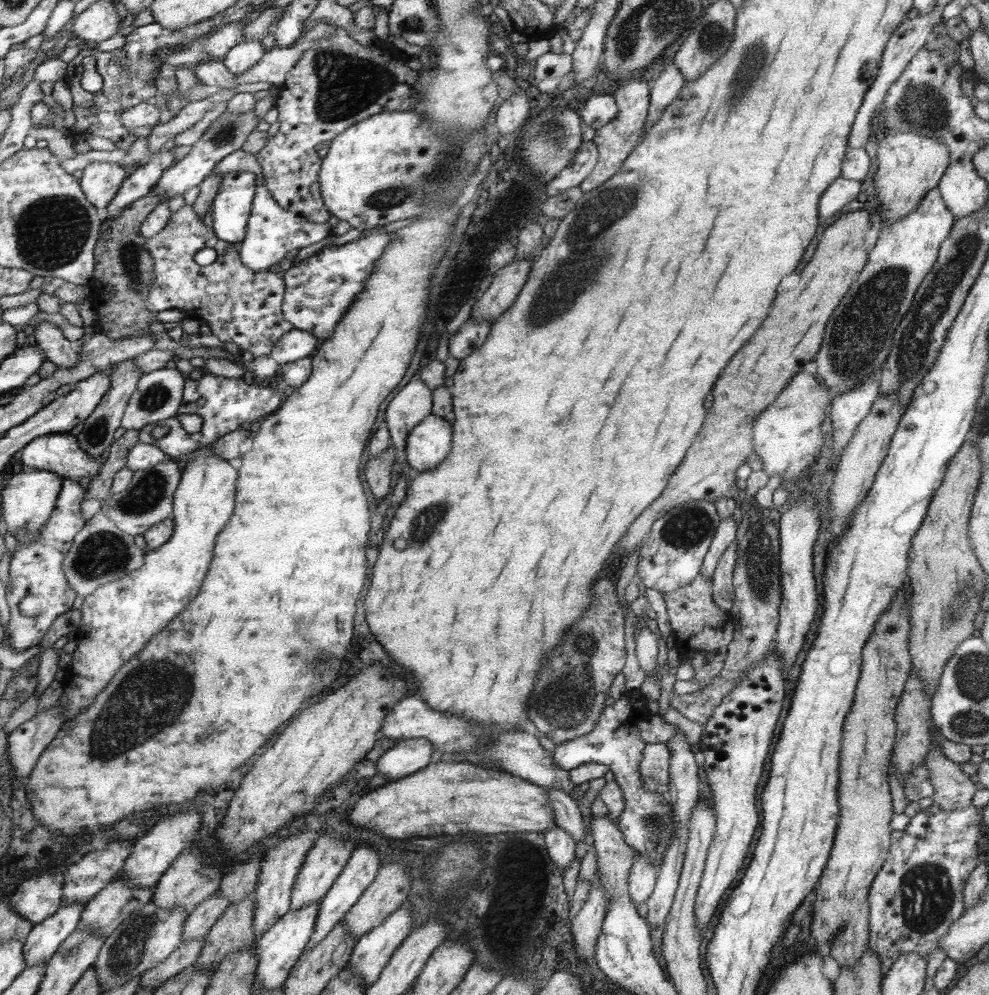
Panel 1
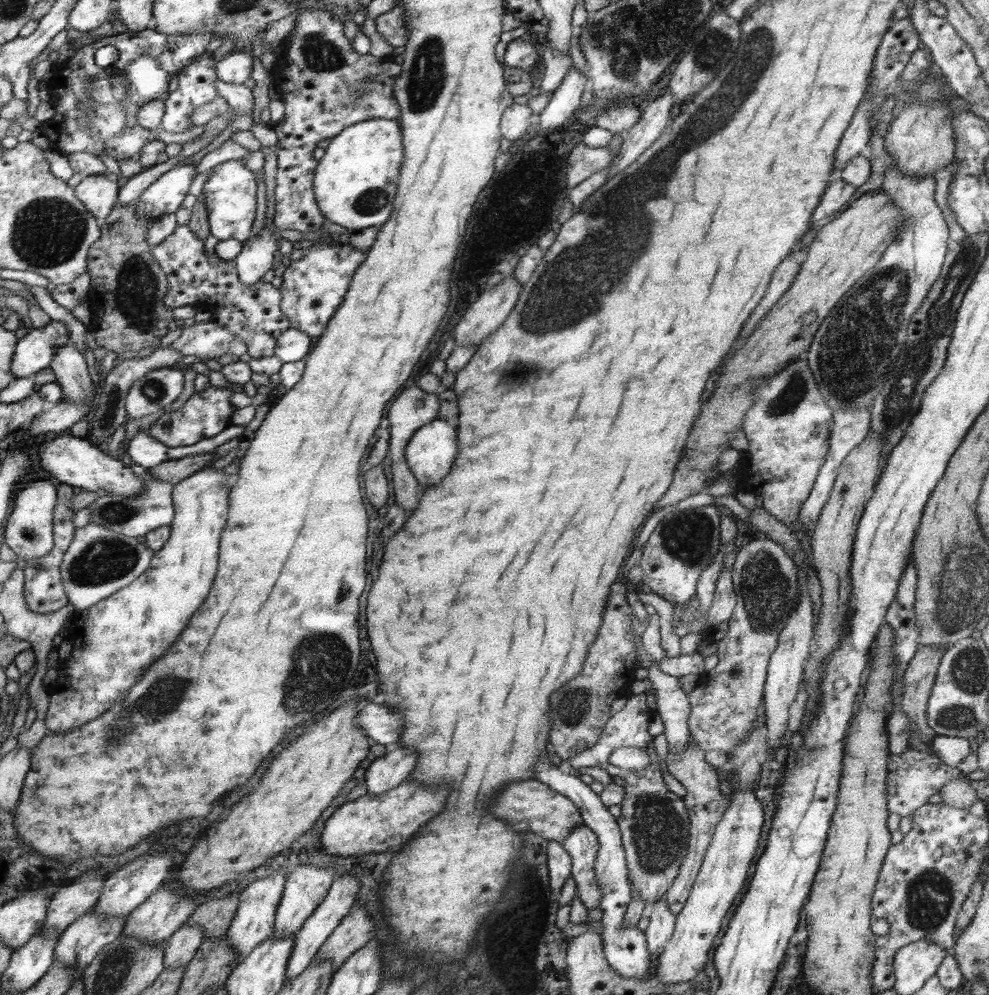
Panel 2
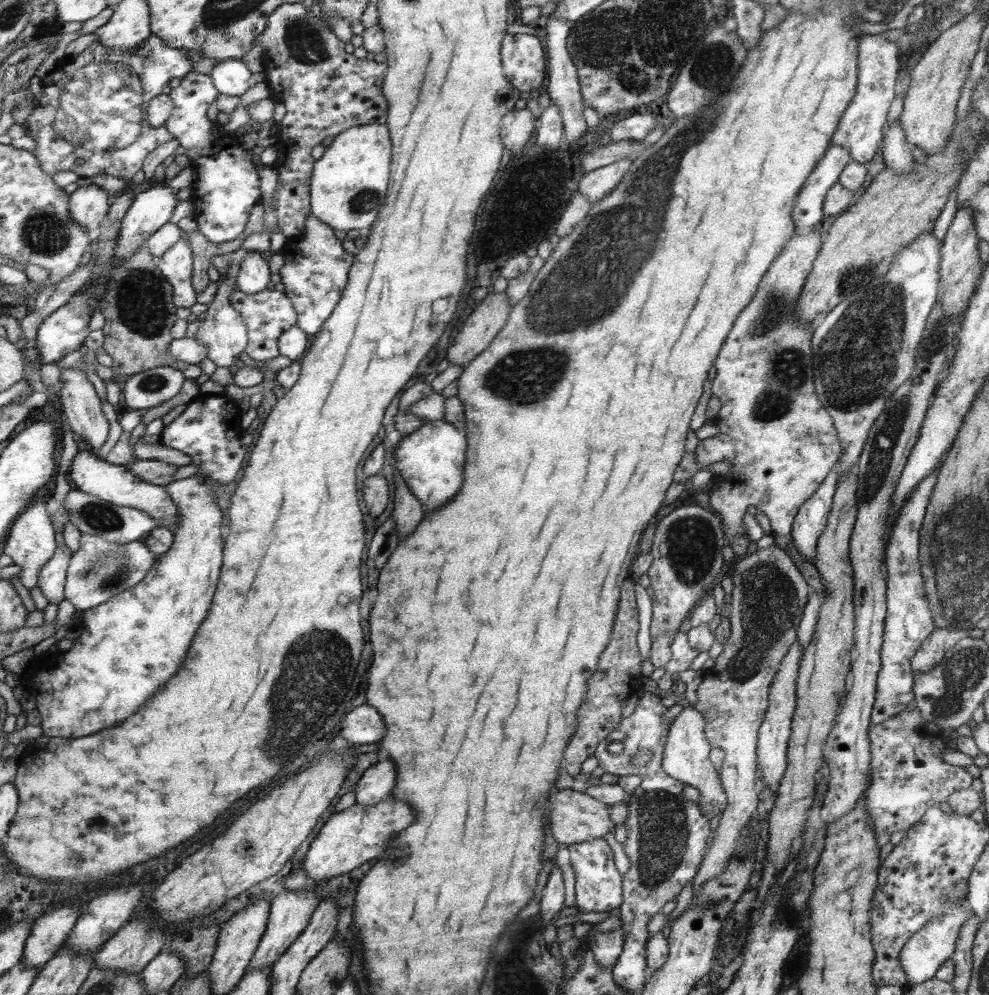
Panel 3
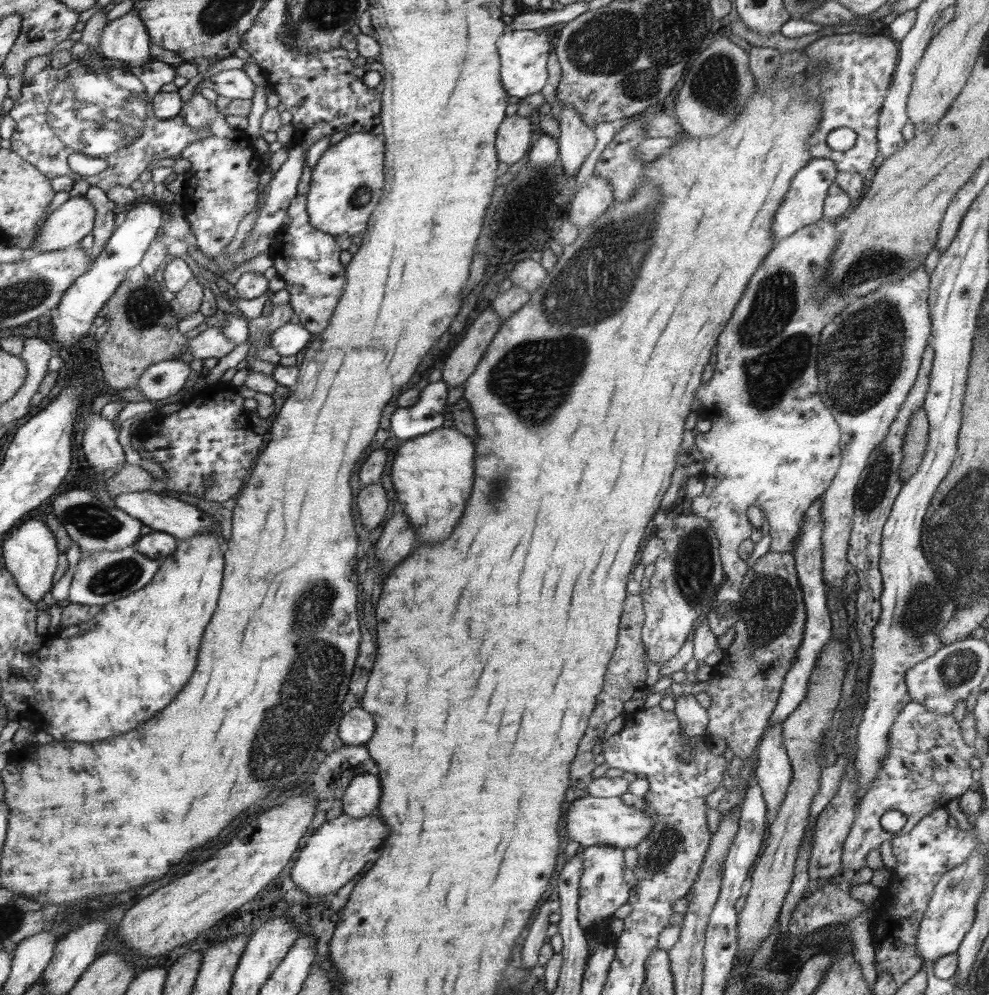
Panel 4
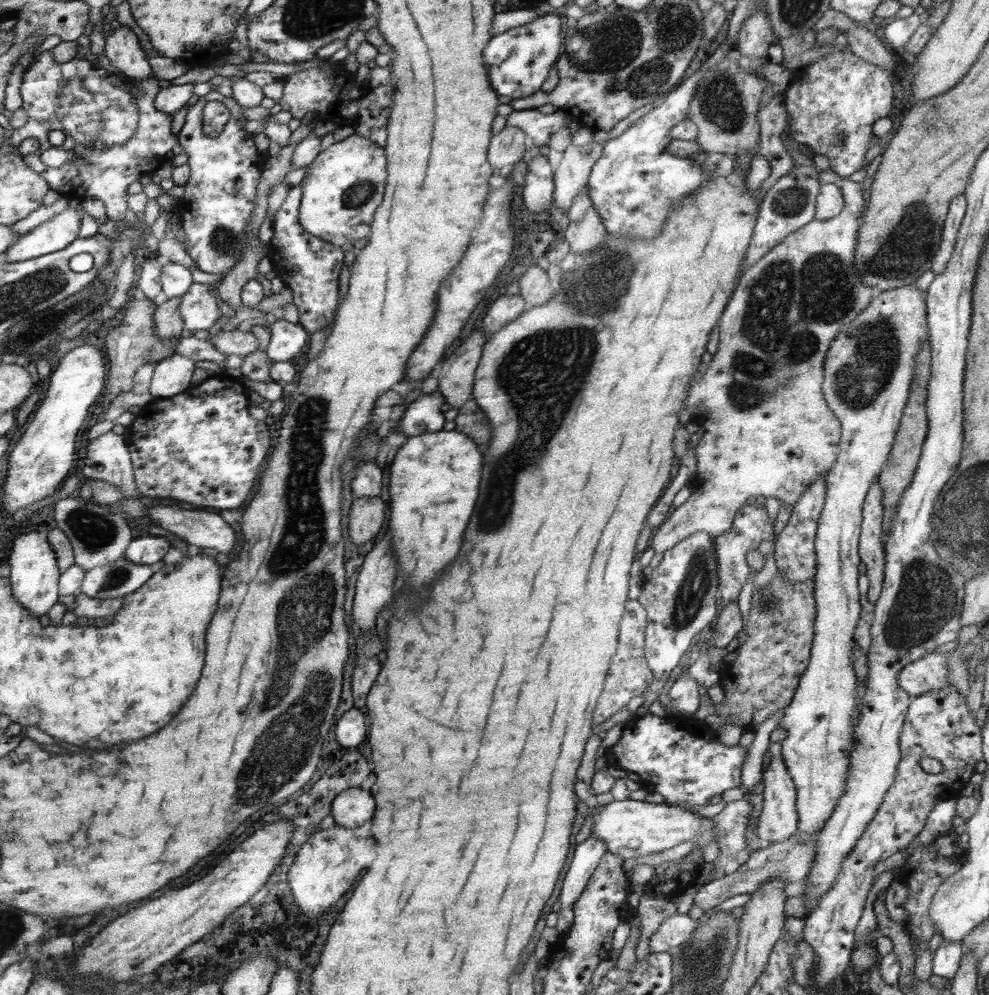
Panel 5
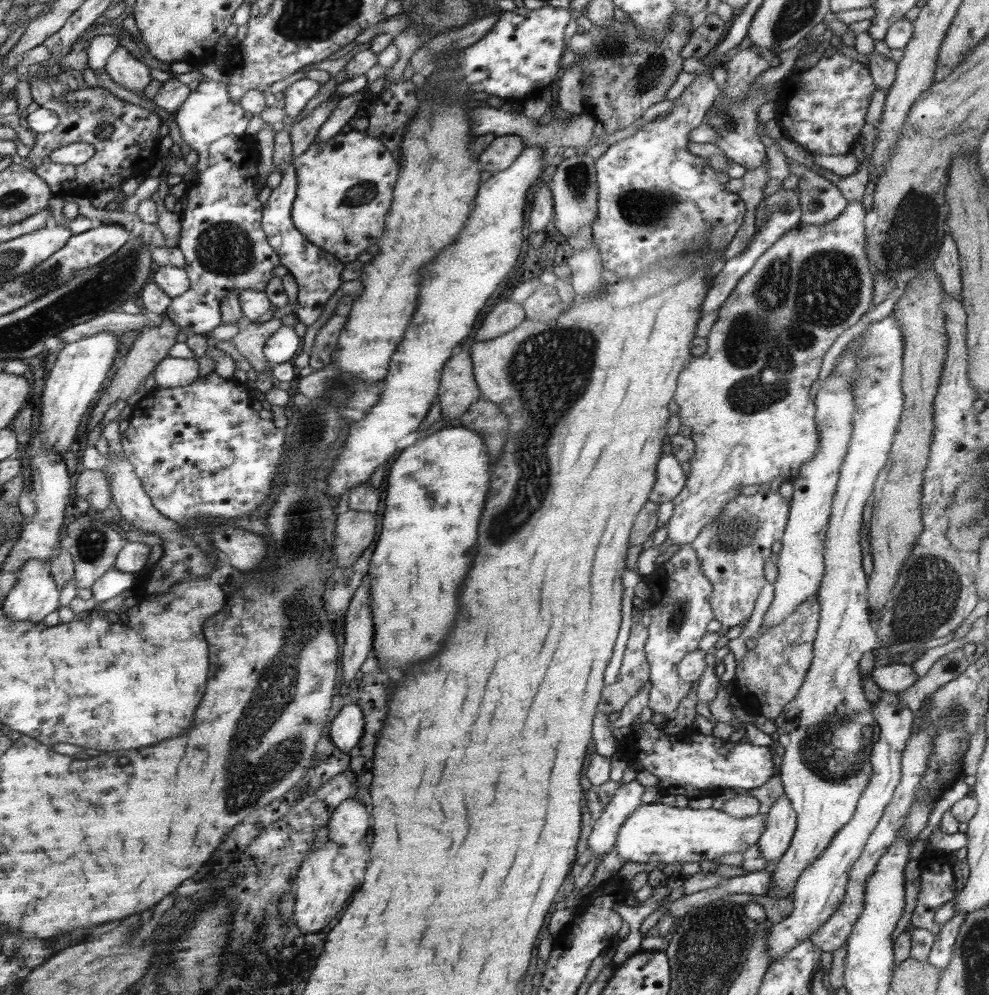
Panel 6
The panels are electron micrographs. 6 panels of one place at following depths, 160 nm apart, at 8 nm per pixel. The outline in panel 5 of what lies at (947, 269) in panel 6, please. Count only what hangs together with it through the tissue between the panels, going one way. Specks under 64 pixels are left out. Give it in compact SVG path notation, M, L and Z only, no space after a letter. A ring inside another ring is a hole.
M959 194L951 200L947 217L941 232L941 241L938 250L933 258L931 266L934 274L939 274L946 270L948 262L950 262L954 247L957 241L957 234L966 212L966 199L963 194Z

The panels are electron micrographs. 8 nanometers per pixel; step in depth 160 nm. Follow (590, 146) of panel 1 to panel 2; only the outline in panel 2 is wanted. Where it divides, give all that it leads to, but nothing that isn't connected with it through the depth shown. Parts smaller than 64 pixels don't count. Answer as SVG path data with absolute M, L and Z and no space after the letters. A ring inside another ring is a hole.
M582 142L578 143L568 157L567 185L570 188L584 182L596 171L609 168L612 161L613 150L609 146L591 149Z

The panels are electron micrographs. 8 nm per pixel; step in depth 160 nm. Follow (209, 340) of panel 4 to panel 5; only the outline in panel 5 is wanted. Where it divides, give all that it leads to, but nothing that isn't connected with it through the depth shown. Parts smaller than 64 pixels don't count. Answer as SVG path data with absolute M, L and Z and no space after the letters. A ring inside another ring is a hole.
M225 328L218 335L212 337L210 344L222 354L246 357L256 351L260 344L258 338L251 332Z

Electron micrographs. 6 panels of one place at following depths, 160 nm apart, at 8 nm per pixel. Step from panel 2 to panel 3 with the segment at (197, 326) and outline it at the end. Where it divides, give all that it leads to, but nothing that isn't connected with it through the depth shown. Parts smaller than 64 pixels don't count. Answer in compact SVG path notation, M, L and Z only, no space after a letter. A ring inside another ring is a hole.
M240 248L234 251L230 249L228 254L214 255L211 258L212 266L218 270L220 276L224 279L219 282L214 300L209 304L206 318L199 327L194 339L198 339L200 344L206 346L206 356L216 367L230 367L234 365L239 359L240 354L245 352L248 346L249 338L244 318L230 304L230 297L236 286L235 278L239 273L241 262L251 252L253 250Z

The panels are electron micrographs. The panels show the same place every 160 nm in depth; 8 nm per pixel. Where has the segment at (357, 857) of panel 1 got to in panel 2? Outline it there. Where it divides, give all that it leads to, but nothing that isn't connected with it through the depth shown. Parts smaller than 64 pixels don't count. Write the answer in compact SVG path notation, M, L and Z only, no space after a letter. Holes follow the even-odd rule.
M344 873L344 875L336 878L332 887L329 889L329 894L322 900L320 906L313 912L308 922L295 934L297 937L297 946L294 948L291 959L289 960L286 979L296 978L312 964L316 954L318 954L318 950L328 940L330 934L339 926L340 921L352 911L352 904L356 900L356 895L360 887L360 878L357 879L354 875L351 876L350 873Z

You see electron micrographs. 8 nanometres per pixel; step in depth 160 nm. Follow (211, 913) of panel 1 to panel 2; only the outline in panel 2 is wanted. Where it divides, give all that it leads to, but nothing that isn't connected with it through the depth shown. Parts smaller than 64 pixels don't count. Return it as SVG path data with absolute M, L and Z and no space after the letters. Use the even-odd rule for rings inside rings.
M185 923L164 943L164 968L186 966L204 941L203 928Z

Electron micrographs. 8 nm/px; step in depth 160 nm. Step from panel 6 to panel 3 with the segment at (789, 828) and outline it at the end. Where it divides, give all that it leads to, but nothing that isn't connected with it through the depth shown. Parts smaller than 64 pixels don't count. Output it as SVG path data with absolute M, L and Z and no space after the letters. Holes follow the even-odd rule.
M795 640L786 656L779 664L779 669L769 690L769 707L766 716L759 728L756 756L762 772L760 778L764 779L767 788L774 794L778 791L782 777L787 769L787 746L791 735L791 720L796 708L796 677L800 666L804 648Z

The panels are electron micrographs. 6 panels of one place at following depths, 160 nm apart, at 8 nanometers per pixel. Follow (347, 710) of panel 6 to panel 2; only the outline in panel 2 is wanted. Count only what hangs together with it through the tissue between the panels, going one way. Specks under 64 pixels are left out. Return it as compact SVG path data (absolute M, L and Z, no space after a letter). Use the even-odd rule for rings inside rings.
M368 704L364 710L358 714L358 728L364 730L372 743L394 744L398 742L398 736L402 732L404 720L396 716L394 710L382 706L382 704Z

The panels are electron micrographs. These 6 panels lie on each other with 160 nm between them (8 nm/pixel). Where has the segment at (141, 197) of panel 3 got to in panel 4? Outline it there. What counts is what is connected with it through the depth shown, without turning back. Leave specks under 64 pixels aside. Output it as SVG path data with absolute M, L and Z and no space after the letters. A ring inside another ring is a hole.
M144 198L131 208L124 223L118 226L105 244L100 255L93 260L92 267L76 280L72 287L61 296L61 302L52 316L53 341L61 349L74 347L92 328L100 309L117 292L117 288L135 270L161 232L162 208L156 200Z

